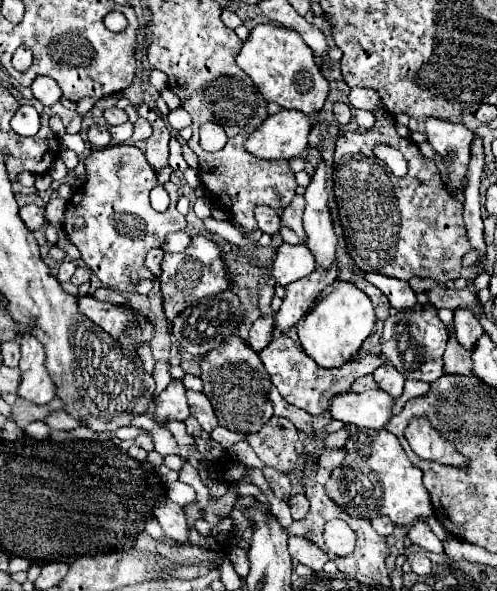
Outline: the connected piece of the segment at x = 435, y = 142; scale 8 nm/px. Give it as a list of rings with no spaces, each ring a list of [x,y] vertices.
[[[427,118],[425,136],[437,150],[437,154],[445,158],[445,166],[451,176],[451,192],[455,192],[459,186],[465,186],[473,132],[467,130],[463,124],[453,124],[441,118]]]

